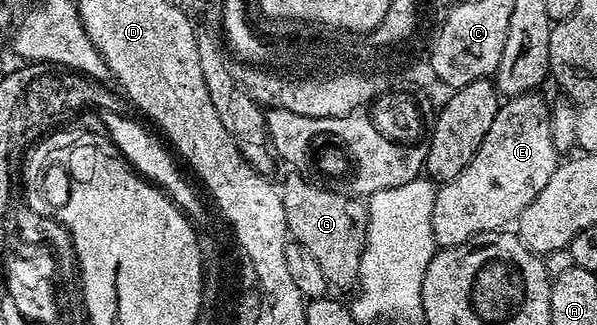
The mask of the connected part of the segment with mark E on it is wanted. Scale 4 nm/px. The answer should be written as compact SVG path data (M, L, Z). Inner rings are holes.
M531 92L506 98L468 168L451 182L437 187L432 234L439 247L464 244L485 230L500 230L517 223L524 208L540 196L544 184L548 184L552 172L556 172L560 155L552 144L550 107L540 95Z

